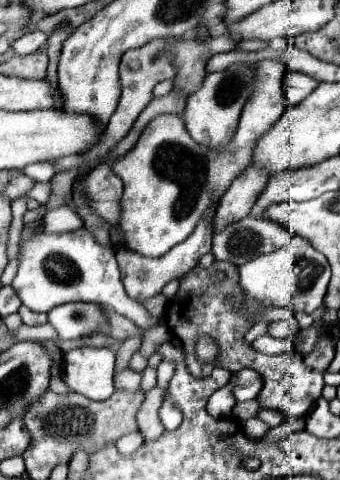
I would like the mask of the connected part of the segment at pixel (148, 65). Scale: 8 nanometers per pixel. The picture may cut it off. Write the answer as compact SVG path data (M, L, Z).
M160 38L160 40L152 40L148 42L146 46L142 48L136 48L136 50L128 50L124 56L122 56L122 62L120 62L120 84L122 84L122 94L120 94L120 102L118 102L118 108L116 112L112 114L110 122L108 122L108 128L106 128L106 136L104 140L94 146L88 154L82 154L82 156L72 156L72 158L62 158L62 160L56 160L56 166L60 166L60 170L68 170L72 166L84 166L84 164L90 164L90 162L96 162L98 158L102 158L104 154L108 154L108 150L114 148L114 144L118 144L118 140L122 140L128 130L132 128L134 120L138 118L138 114L146 108L146 104L152 100L152 88L162 82L162 80L170 80L176 76L176 66L170 62L170 48L172 44L176 44L178 40L182 38Z

